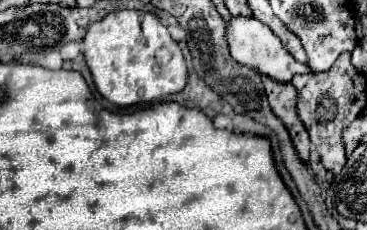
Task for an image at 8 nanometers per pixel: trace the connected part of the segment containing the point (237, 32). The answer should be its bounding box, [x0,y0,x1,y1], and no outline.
[228,17,312,83]

